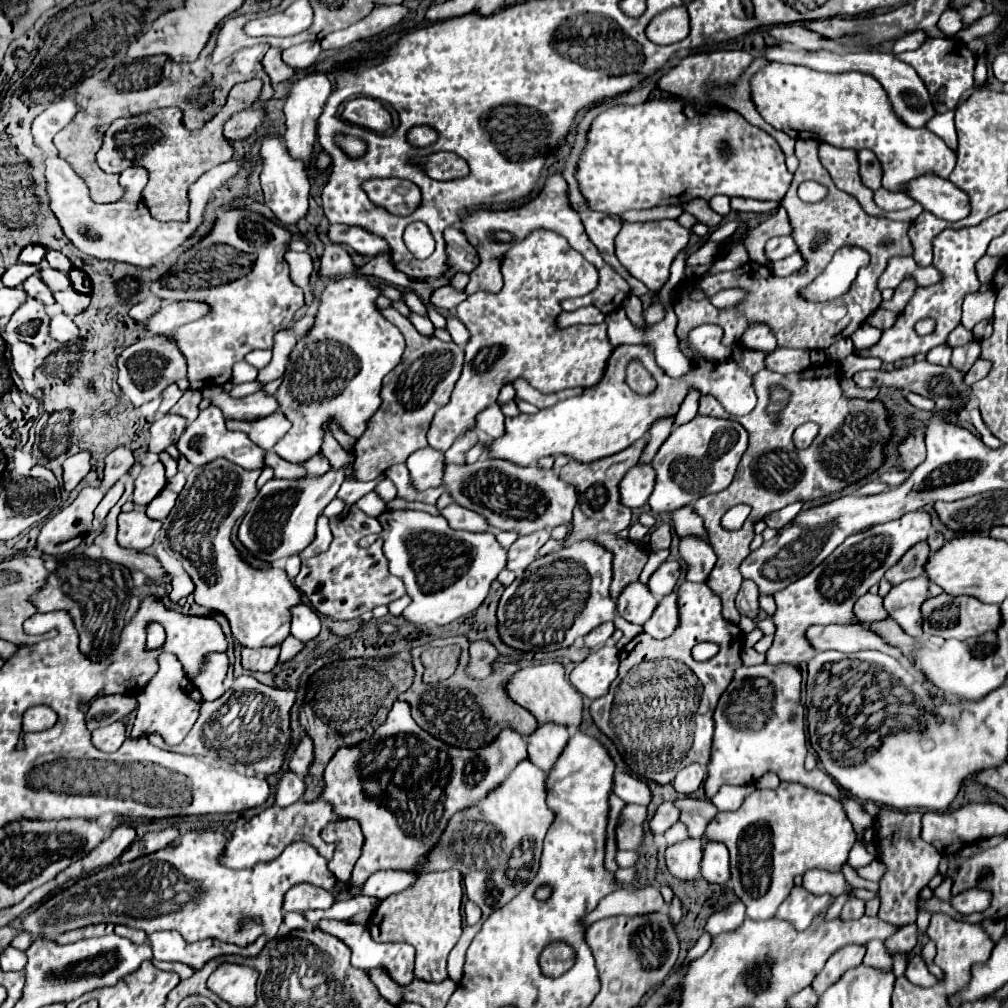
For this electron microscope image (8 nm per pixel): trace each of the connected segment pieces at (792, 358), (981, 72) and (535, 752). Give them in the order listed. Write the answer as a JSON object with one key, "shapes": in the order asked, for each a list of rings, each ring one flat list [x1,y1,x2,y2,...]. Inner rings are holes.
{"shapes":[[[776,349,766,357,766,369,776,373,802,371,802,349]],[[987,53,977,59,974,78,977,84,984,84,987,79]],[[542,723,538,729,528,735,528,759,540,767,544,773,552,769,556,763,560,751,564,749,564,743,568,741,570,729,558,723]]]}

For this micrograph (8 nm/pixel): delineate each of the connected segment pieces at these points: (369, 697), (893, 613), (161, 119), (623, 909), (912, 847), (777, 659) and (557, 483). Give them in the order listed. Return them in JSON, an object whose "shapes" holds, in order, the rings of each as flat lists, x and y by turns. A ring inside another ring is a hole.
{"shapes":[[[400,651,392,657,356,657,356,659,340,659,326,663,320,667,308,681,308,693,300,707,298,719,306,733,314,743,314,759,304,777,306,791,302,795,304,801,316,801,322,793,324,781,322,771,328,759,336,753,340,745,356,745,370,737,378,725,384,723,390,707,404,693,414,677,414,669,410,663,410,653]],[[922,575,894,585,884,597,884,609,908,635,922,637,920,605,924,599,928,599,928,579]],[[166,107,166,109,156,109,144,115,136,115,136,117,116,119,104,133,104,141,98,151,98,165,106,173,120,173,122,169,128,169,134,165,144,167,150,175,150,181,144,189,144,203,150,215,158,221,184,221,188,217,186,193,188,193,188,187,192,185,192,131,184,127,180,109]],[[646,885,642,889,618,889,606,895,600,905,584,917,584,923,590,925,598,919,612,917,612,915,644,915,654,913,664,907,664,899,654,885]],[[880,807,874,821,874,845,878,847,878,859,884,863,886,871,880,879,880,913,878,917,892,925,908,925,916,921,916,899,922,887,938,873,940,853,922,841,920,837,920,811,898,811,890,807]],[[912,511,900,517,898,521,874,525,858,535,848,537,836,551,822,561,812,573,790,583,786,589,774,595,776,611,770,615,776,631,774,643,766,653,768,663,792,663,800,665,814,657,814,649,810,647,804,631,810,625,830,625,830,623,856,623,858,619,852,613,854,601,864,595,872,585,876,585,886,569,890,569,898,559,918,541,924,541,932,529,930,513]],[[480,459,474,465,450,463,444,467,444,487,452,499,488,519,488,523,500,531,514,531,518,535,530,535,538,529,554,529,572,519,576,505,576,489,564,483,554,469,516,467,516,463,500,459]]]}

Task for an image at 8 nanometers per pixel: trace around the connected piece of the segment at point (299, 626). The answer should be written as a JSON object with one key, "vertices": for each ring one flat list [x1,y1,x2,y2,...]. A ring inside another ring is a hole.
{"vertices":[[298,603,292,607,292,635,300,641,310,641,320,631,320,617,306,605]]}

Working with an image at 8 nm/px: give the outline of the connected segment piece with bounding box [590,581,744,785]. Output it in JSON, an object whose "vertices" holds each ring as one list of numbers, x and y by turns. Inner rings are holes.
{"vertices":[[684,581,678,587,678,605,680,605,680,623,676,631,668,639,652,639,646,633,636,635,624,649,620,649,620,671,612,681,610,691,592,701,590,715,596,727,608,735,616,749,620,751,624,763,640,777,656,781,658,785,672,783,676,773,692,763,708,765,710,749,712,749,712,731,714,731,714,709,732,681,734,671,742,665,740,651,744,643,744,633,738,625,726,621,720,613,720,597,706,587,706,583,690,583],[700,641,716,641,720,651,710,661,698,663,690,657,690,649]]}

